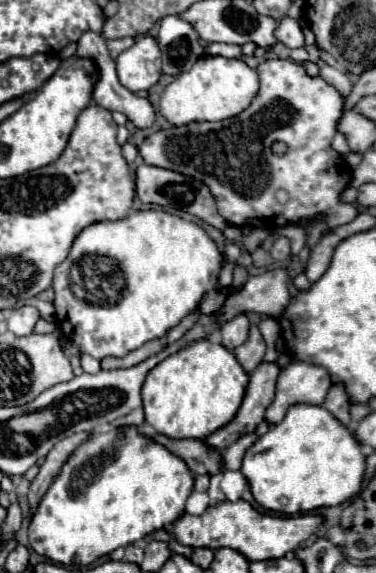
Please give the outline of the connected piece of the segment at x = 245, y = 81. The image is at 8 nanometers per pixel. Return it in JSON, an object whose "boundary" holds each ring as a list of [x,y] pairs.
{"boundary":[[[202,56],[196,60],[192,70],[174,78],[162,98],[160,98],[160,114],[174,126],[186,126],[190,122],[204,120],[226,120],[244,112],[252,98],[258,94],[258,74],[242,60],[230,60],[222,56]]]}

